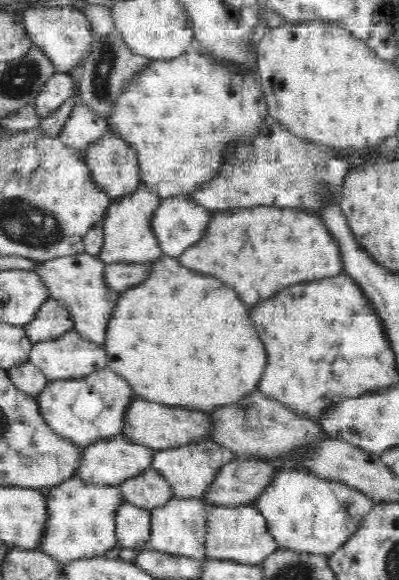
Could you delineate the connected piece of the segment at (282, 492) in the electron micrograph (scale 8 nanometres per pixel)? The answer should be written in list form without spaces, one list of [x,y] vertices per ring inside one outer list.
[[[282,468],[271,487],[254,506],[262,511],[269,533],[280,548],[312,555],[330,556],[357,531],[362,519],[375,507],[368,496],[347,485],[311,471]]]

